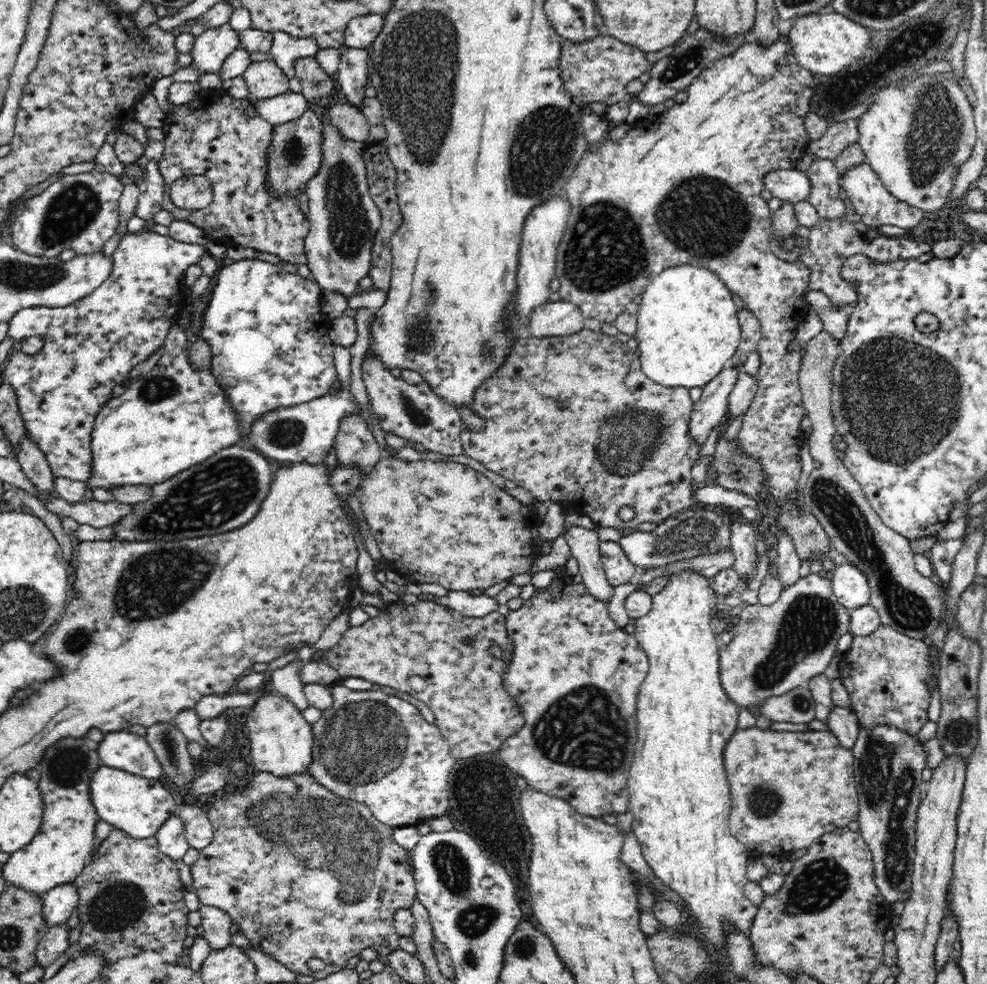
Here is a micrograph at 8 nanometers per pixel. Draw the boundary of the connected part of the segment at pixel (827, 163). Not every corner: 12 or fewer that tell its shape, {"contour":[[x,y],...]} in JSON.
{"contour":[[817,159],[807,169],[808,201],[819,218],[852,223],[840,199],[834,161]]}

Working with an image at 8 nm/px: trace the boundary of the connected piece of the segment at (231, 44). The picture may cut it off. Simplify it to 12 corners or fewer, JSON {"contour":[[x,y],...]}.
{"contour":[[226,23],[196,37],[189,54],[197,78],[218,73],[241,47]]}

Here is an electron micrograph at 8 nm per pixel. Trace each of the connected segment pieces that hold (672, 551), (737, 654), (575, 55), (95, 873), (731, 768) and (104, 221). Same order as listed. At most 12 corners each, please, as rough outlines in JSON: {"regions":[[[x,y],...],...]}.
{"regions":[[[670,517],[619,540],[639,570],[731,550],[727,519]],[[817,569],[742,605],[719,649],[739,708],[826,670],[850,610]],[[606,33],[563,39],[563,87],[584,108],[625,100],[651,66]],[[115,829],[75,878],[81,953],[178,964],[188,913],[157,838]],[[737,730],[729,828],[760,855],[857,819],[830,731]],[[108,171],[60,177],[5,240],[30,256],[100,252],[124,186]]]}

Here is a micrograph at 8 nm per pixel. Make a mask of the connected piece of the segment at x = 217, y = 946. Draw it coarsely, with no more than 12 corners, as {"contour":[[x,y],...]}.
{"contour":[[201,905],[203,938],[210,952],[233,943],[232,918],[215,906]]}

